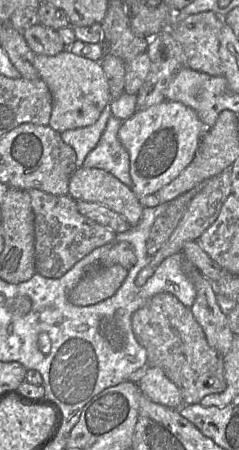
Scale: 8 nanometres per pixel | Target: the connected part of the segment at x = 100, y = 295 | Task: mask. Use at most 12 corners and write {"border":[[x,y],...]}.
{"border":[[92,266],[68,294],[76,306],[113,296],[128,270]]}

